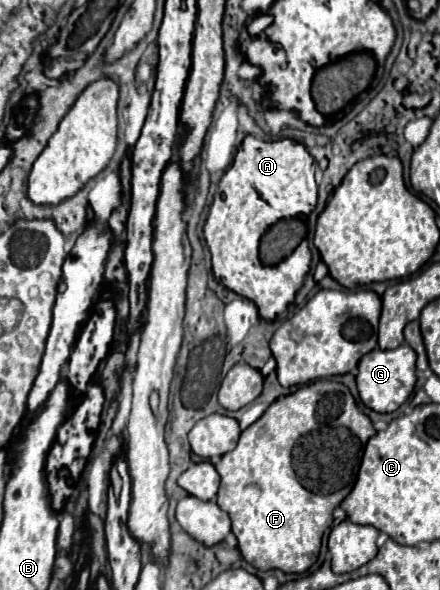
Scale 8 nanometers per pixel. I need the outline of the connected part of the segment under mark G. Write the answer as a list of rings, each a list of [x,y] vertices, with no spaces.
[[[402,344],[394,350],[378,350],[374,348],[370,354],[362,356],[358,364],[358,392],[364,406],[374,412],[394,412],[406,398],[412,394],[416,384],[416,354],[408,344]]]

